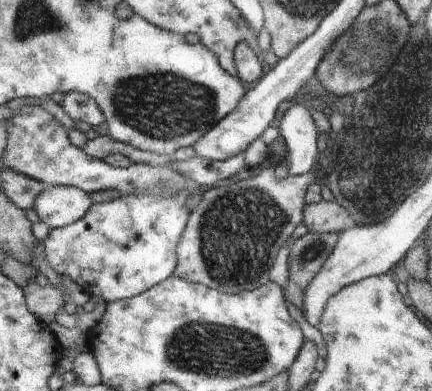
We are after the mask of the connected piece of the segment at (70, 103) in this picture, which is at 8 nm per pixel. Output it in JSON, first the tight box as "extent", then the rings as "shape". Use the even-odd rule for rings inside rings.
{"extent":[62,93,107,128],"shape":[[[84,93],[66,94],[62,107],[71,119],[86,122],[93,128],[107,121],[107,115],[103,113],[99,103]]]}

